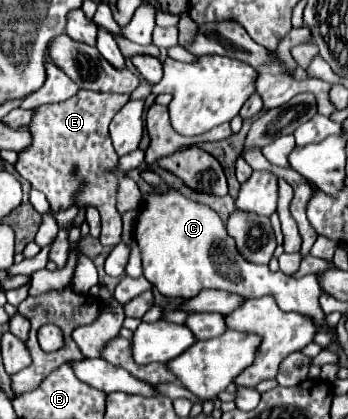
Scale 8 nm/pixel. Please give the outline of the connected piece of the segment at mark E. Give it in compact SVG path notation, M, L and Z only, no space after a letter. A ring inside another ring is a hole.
M78 90L76 96L62 104L50 104L36 108L32 122L28 124L34 144L30 150L20 152L16 170L32 184L32 188L46 194L50 210L66 210L70 204L90 204L102 216L102 246L116 246L122 240L122 220L116 210L116 184L120 172L116 172L118 156L112 148L108 124L114 114L128 102L130 96L106 94L92 90ZM86 182L86 194L76 196L76 188Z

